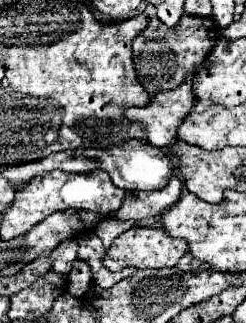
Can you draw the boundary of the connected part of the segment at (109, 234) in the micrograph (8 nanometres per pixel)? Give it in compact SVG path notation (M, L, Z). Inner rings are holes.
M106 219L106 221L102 221L102 225L98 225L98 229L96 229L96 235L102 239L102 243L104 243L104 249L108 249L110 245L112 245L112 241L118 237L118 235L122 235L124 231L128 231L130 227L134 227L134 221L110 221L110 219Z

